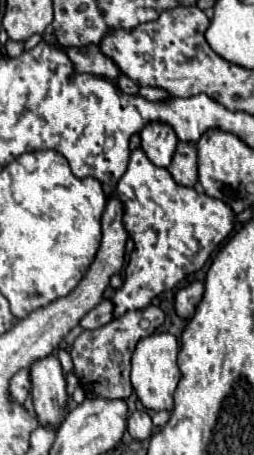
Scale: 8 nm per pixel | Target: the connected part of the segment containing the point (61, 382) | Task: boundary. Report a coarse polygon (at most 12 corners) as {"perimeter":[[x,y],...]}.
{"perimeter":[[58,358],[30,366],[40,426],[68,416],[66,376]]}

